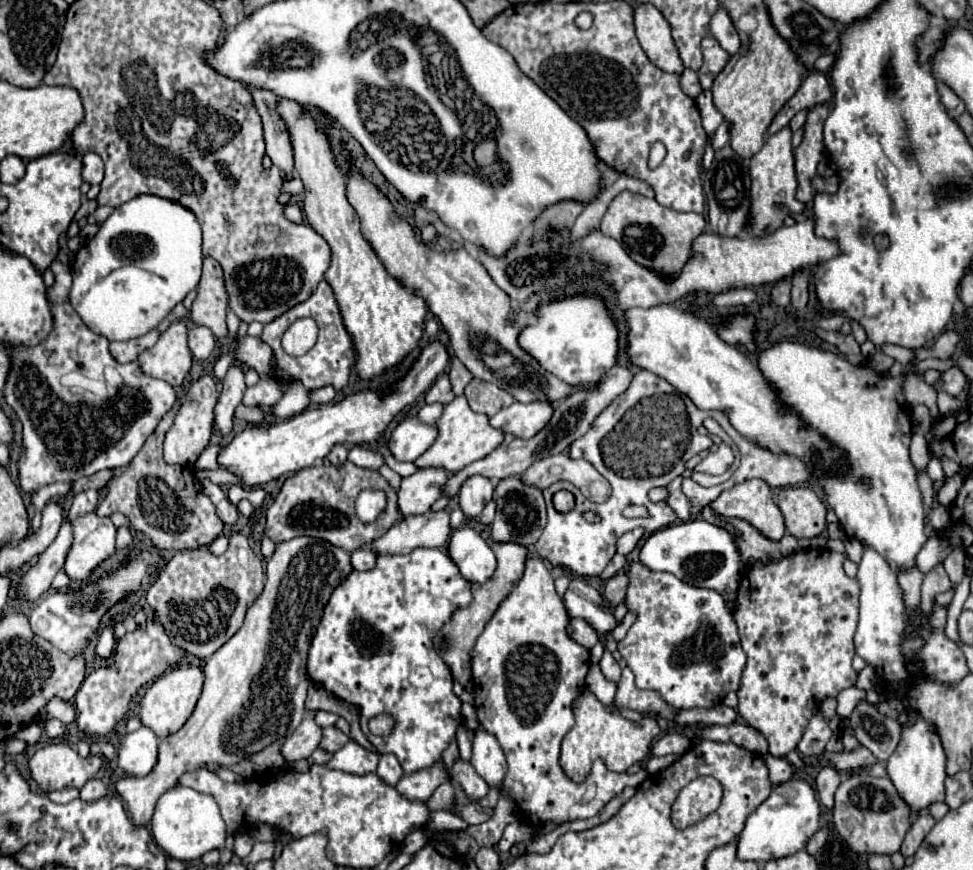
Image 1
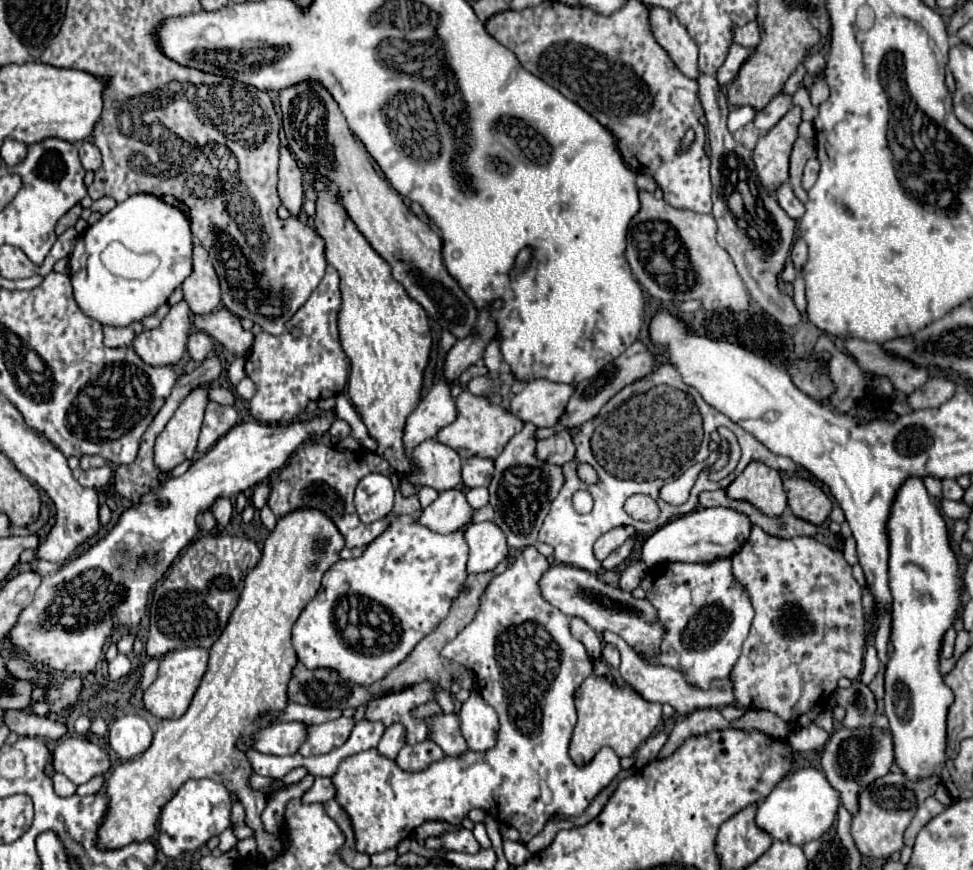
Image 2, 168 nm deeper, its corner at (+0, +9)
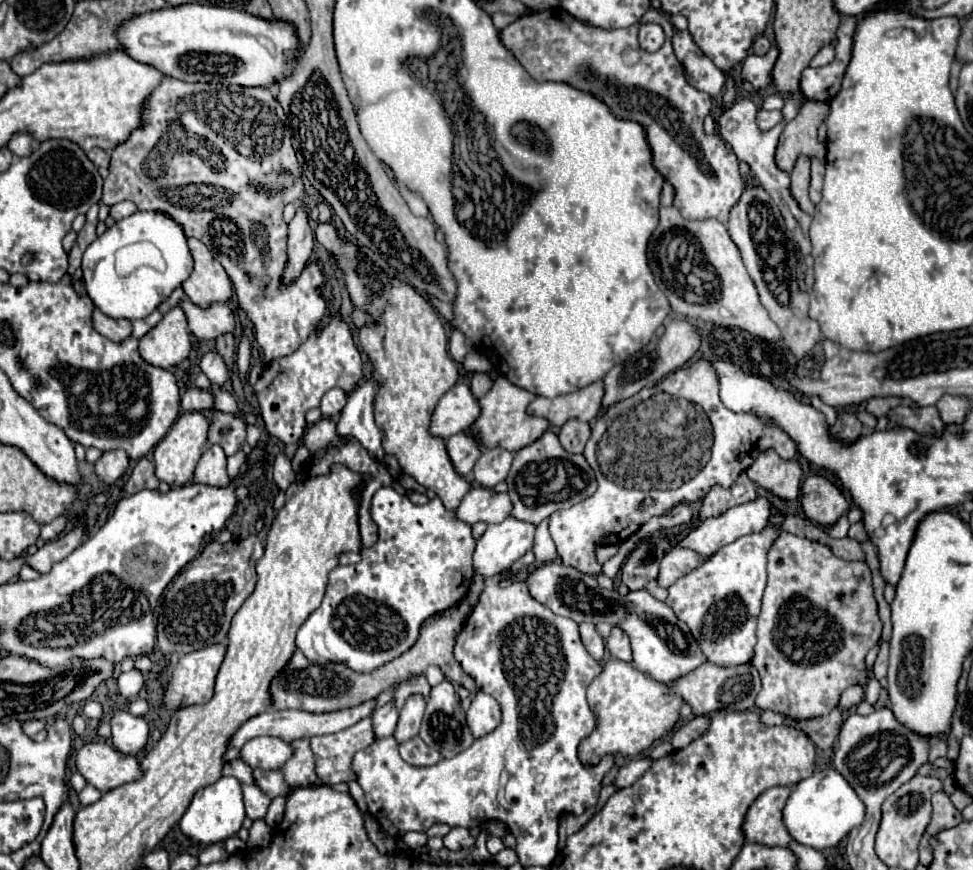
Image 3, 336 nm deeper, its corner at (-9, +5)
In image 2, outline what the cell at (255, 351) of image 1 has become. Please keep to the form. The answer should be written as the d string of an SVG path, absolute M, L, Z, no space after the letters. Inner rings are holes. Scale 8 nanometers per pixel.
M218 308L210 314L194 316L194 328L210 334L226 350L244 354L252 344L252 334L240 326L240 320L226 308Z

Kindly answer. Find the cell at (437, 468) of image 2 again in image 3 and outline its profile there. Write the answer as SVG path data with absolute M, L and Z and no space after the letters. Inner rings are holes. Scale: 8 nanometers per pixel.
M459 432L451 438L447 438L445 446L447 446L447 454L449 454L457 474L461 474L461 476L467 476L473 470L475 460L481 456L481 448L475 442L475 438L467 436L465 432Z

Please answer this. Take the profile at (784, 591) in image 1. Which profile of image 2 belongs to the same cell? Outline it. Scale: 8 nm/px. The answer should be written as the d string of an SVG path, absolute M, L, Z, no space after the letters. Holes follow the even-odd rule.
M752 526L748 540L732 558L732 568L736 580L746 586L756 612L742 654L732 670L736 700L744 708L778 714L792 728L808 726L826 708L838 680L858 680L864 668L860 658L864 658L866 648L866 620L860 602L862 590L852 576L852 568L840 550L832 550L816 538L776 538L766 534L760 526Z

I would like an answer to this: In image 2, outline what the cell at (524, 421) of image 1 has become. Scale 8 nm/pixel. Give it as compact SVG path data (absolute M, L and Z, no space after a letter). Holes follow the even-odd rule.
M532 380L510 400L510 412L538 428L552 428L566 410L574 394L570 384L550 384L550 380Z

